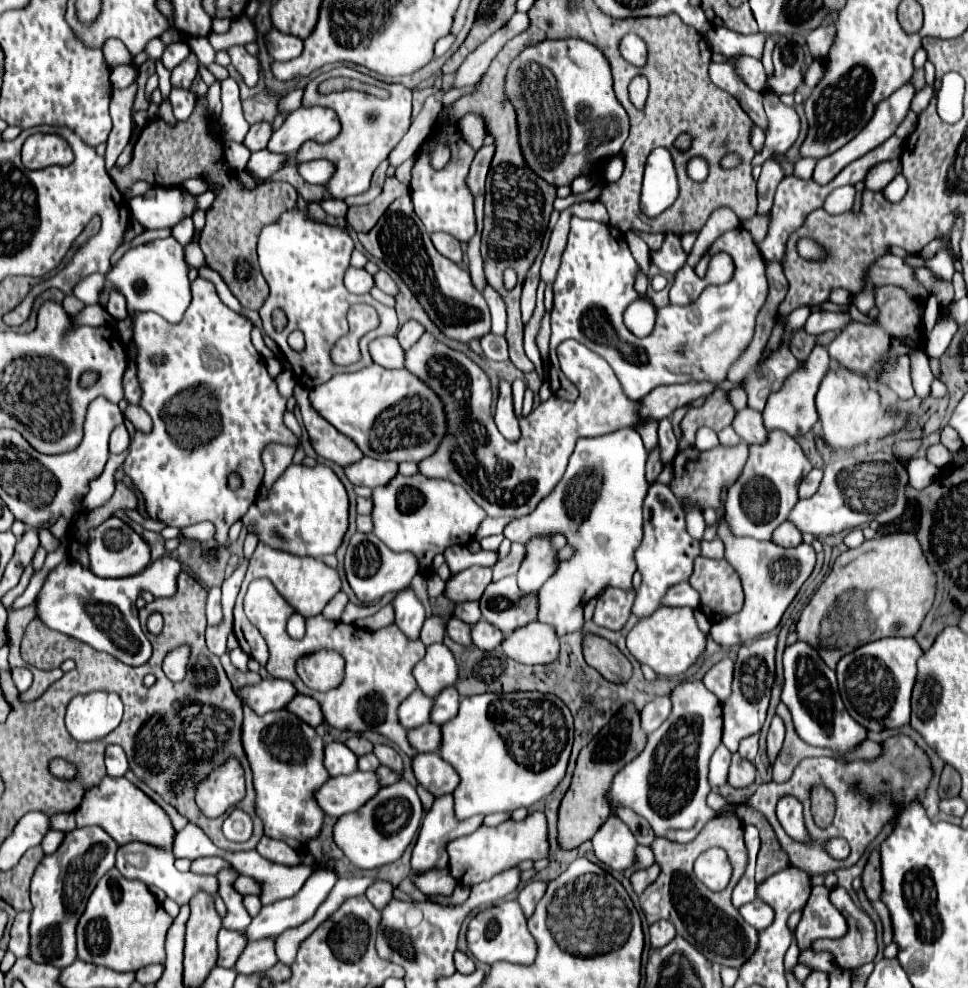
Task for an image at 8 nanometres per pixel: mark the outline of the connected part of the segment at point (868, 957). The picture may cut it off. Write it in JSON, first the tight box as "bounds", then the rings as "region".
{"bounds":[812,886,878,970],"region":[[[840,886],[830,892],[830,900],[846,916],[850,930],[844,938],[838,938],[838,940],[820,938],[812,944],[812,948],[830,950],[834,954],[838,968],[856,970],[856,968],[872,962],[878,952],[878,944],[876,944],[876,928],[874,928],[874,922],[870,920],[870,916],[864,914],[862,910],[858,910],[854,906],[852,898],[848,896],[848,892]]]}

